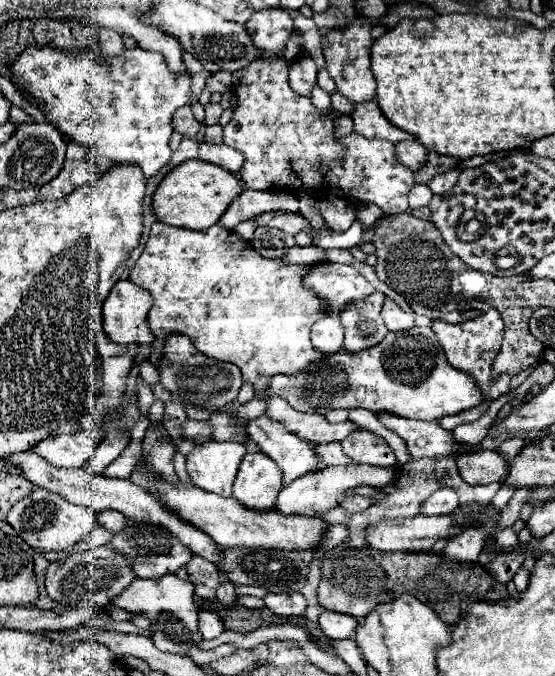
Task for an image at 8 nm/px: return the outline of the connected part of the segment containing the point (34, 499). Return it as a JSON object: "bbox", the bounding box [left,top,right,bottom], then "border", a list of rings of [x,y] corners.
{"bbox":[7,488,97,552],"border":[[[35,488],[29,496],[15,502],[15,506],[9,510],[7,522],[19,532],[19,536],[37,552],[63,552],[67,548],[73,548],[77,542],[81,542],[97,524],[97,516],[83,506],[75,506],[65,502],[61,496],[55,496],[53,492],[47,492],[43,488]]]}

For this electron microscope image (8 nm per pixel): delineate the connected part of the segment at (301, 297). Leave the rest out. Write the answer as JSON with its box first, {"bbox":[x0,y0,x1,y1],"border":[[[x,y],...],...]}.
{"bbox":[129,222,323,392],"border":[[[155,222],[151,226],[151,234],[149,234],[149,240],[145,244],[145,250],[129,274],[129,280],[133,284],[145,288],[153,296],[153,306],[149,310],[149,328],[155,336],[165,336],[171,332],[189,336],[191,342],[195,346],[199,346],[199,350],[203,350],[207,356],[211,356],[215,360],[237,364],[243,372],[243,380],[251,382],[257,392],[263,392],[267,388],[267,382],[271,376],[275,376],[275,374],[297,374],[297,372],[305,370],[311,362],[317,362],[323,358],[323,354],[319,350],[315,350],[311,340],[309,340],[311,324],[315,324],[315,320],[319,320],[319,316],[323,316],[323,314],[319,312],[319,300],[315,300],[315,296],[311,296],[311,292],[303,292],[301,278],[307,272],[309,272],[309,268],[305,268],[305,266],[283,266],[281,260],[267,260],[267,258],[259,256],[259,252],[255,252],[247,240],[239,238],[235,232],[227,232],[225,228],[219,228],[219,224],[215,224],[203,232],[191,232],[187,228],[167,226],[163,222]]]}

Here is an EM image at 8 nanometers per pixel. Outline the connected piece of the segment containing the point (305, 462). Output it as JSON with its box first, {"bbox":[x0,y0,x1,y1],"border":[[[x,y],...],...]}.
{"bbox":[245,414,317,484],"border":[[[267,414],[249,420],[245,430],[249,438],[261,448],[261,452],[279,464],[285,484],[311,472],[317,466],[309,442],[295,436],[285,428],[285,424],[269,418]]]}

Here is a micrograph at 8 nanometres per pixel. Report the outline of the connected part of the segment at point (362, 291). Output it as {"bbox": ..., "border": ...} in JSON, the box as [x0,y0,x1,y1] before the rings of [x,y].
{"bbox":[303,262,373,316],"border":[[[321,262],[311,266],[303,286],[313,290],[327,306],[327,316],[339,316],[349,304],[373,292],[373,286],[349,264]]]}

